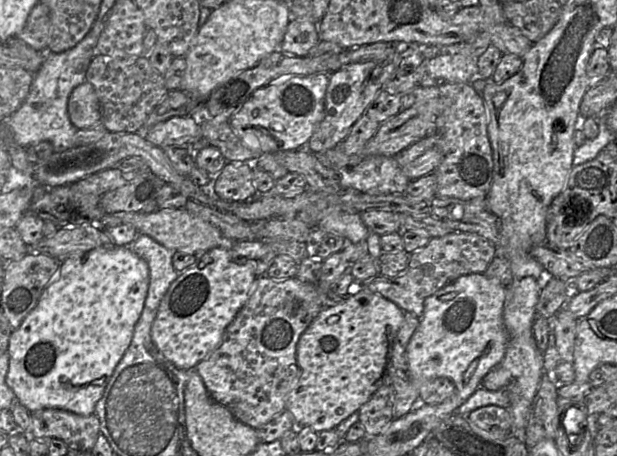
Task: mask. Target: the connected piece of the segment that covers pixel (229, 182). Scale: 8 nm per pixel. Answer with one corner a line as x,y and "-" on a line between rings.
227,162
213,179
213,194
225,201
244,202
257,194
253,164

